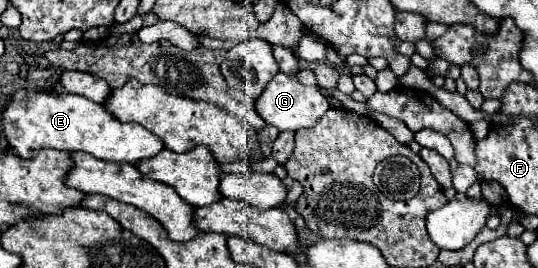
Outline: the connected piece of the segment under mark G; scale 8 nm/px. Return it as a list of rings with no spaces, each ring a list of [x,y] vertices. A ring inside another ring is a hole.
[[[276,74],[272,82],[264,88],[264,94],[256,100],[256,112],[264,118],[266,124],[276,126],[280,132],[282,130],[300,130],[300,128],[310,128],[318,122],[318,118],[330,108],[330,102],[326,96],[320,94],[316,86],[304,86],[298,82],[296,76],[286,76],[286,74]]]

